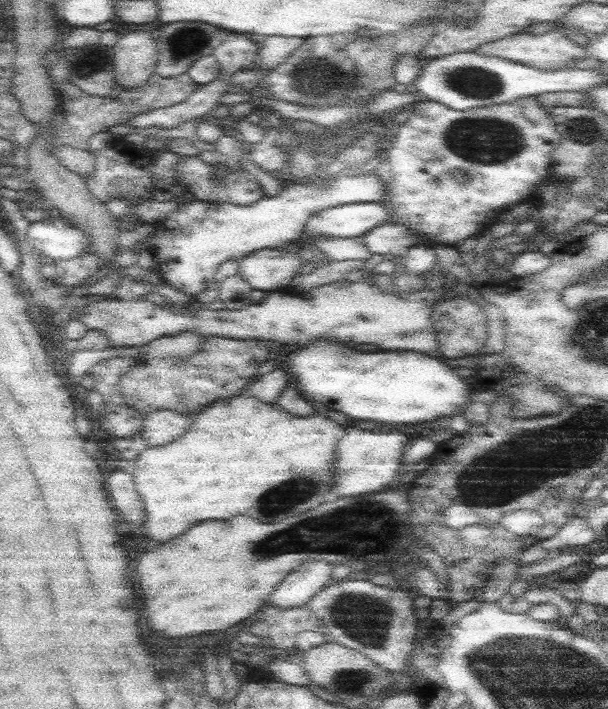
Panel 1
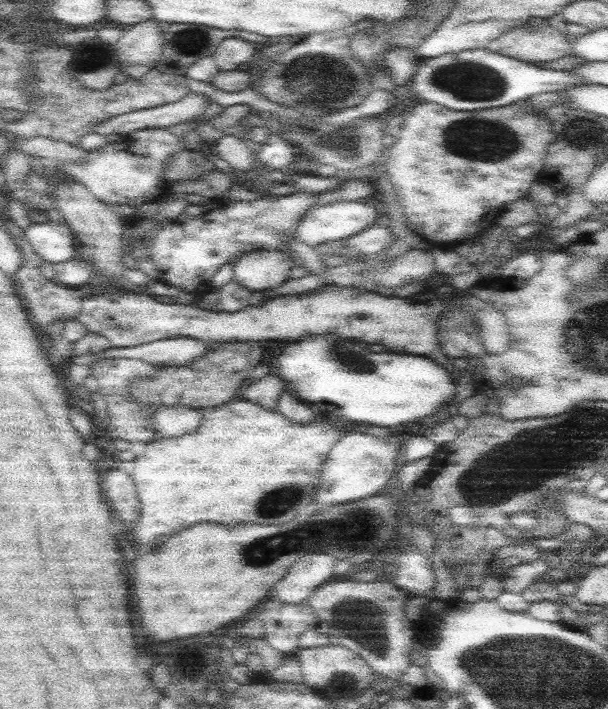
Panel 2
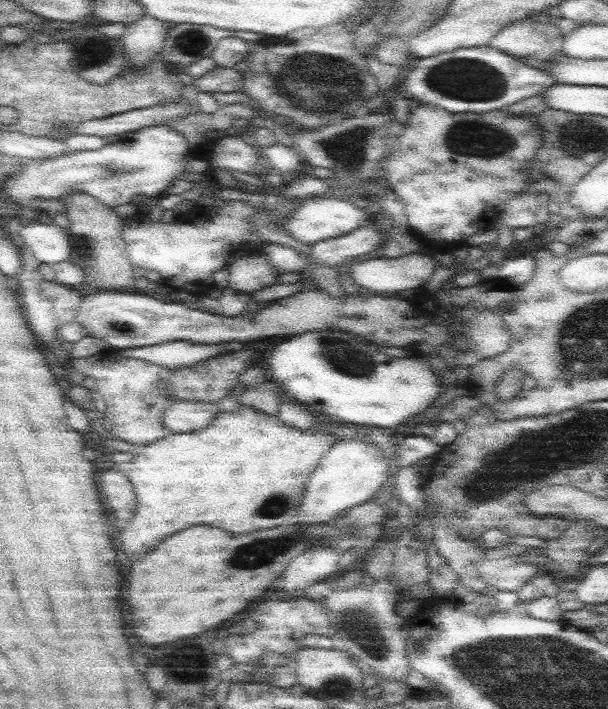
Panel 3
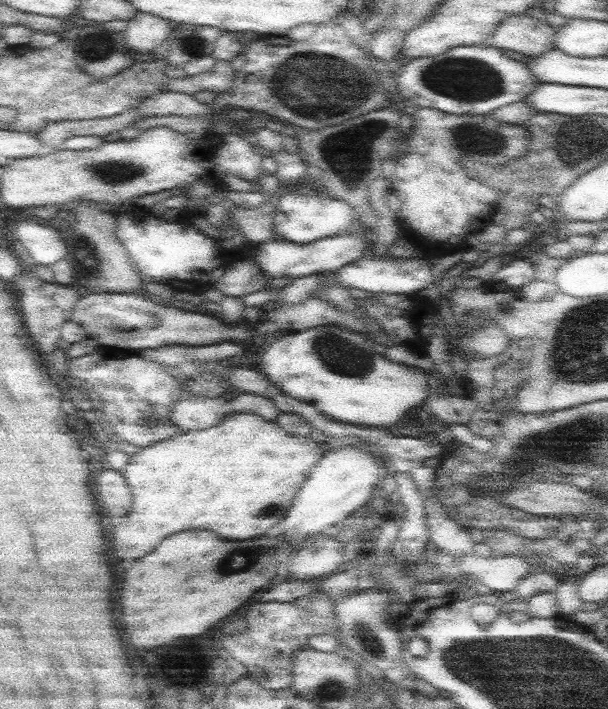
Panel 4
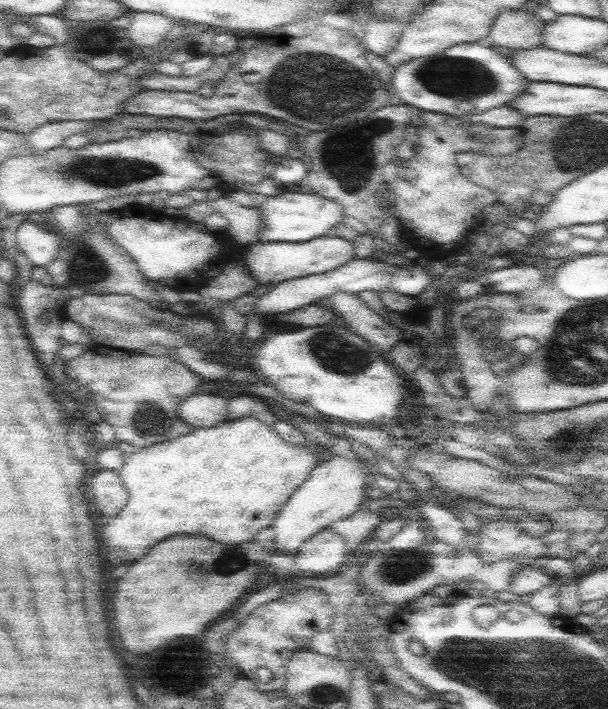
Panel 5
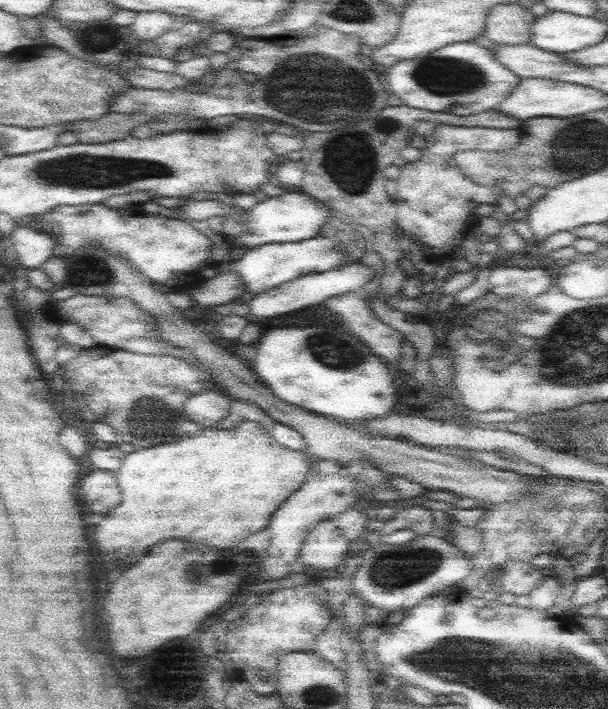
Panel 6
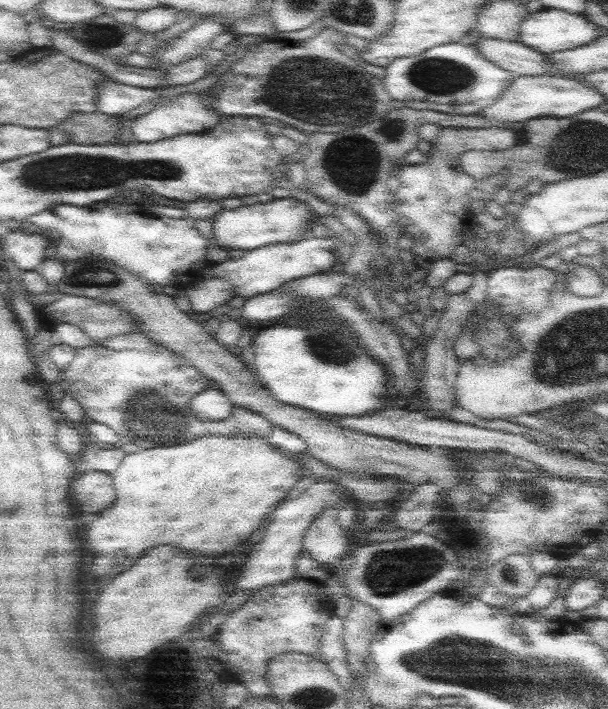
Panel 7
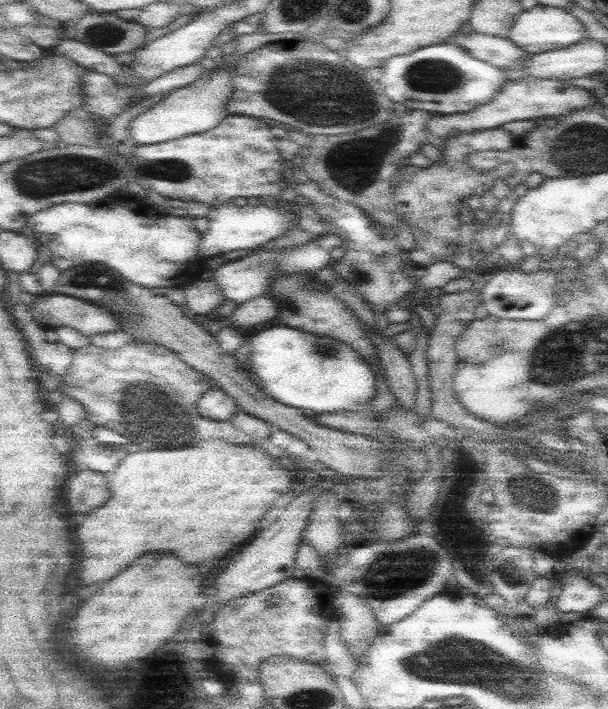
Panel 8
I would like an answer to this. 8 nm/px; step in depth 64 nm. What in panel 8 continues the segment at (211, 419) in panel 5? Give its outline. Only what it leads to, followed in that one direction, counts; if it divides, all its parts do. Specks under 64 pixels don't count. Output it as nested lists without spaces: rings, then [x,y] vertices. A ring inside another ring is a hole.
[[[209,389],[196,404],[198,413],[215,421],[230,420],[240,411],[236,400],[232,399],[224,390]]]

